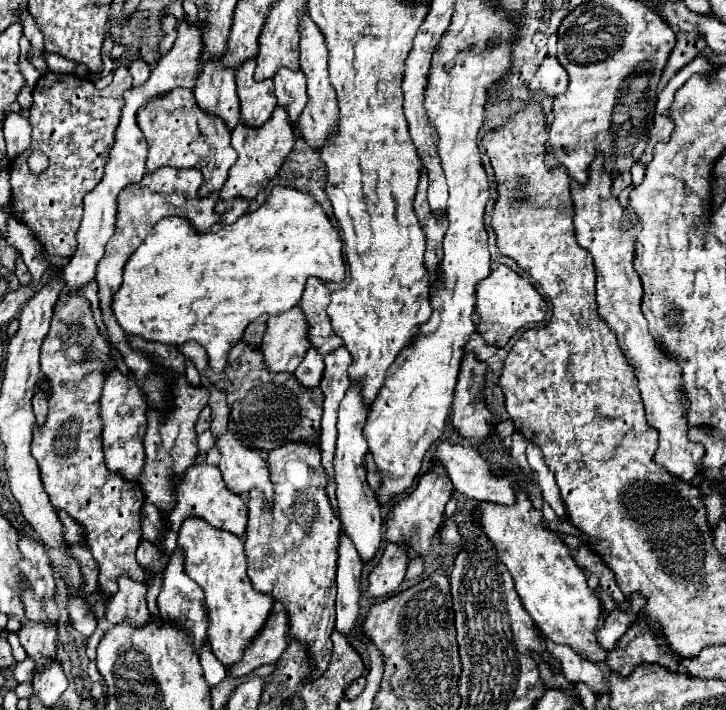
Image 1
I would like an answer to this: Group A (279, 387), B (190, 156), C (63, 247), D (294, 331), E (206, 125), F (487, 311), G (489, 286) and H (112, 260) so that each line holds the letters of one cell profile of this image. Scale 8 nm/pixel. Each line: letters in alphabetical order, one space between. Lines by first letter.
A
B E
C
D
F G
H

